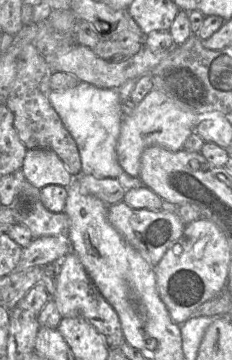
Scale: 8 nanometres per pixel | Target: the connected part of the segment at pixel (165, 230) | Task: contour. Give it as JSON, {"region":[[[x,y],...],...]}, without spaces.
{"region":[[[123,201],[109,205],[107,217],[125,241],[154,267],[165,252],[182,236],[186,226],[177,212],[135,209]]]}

